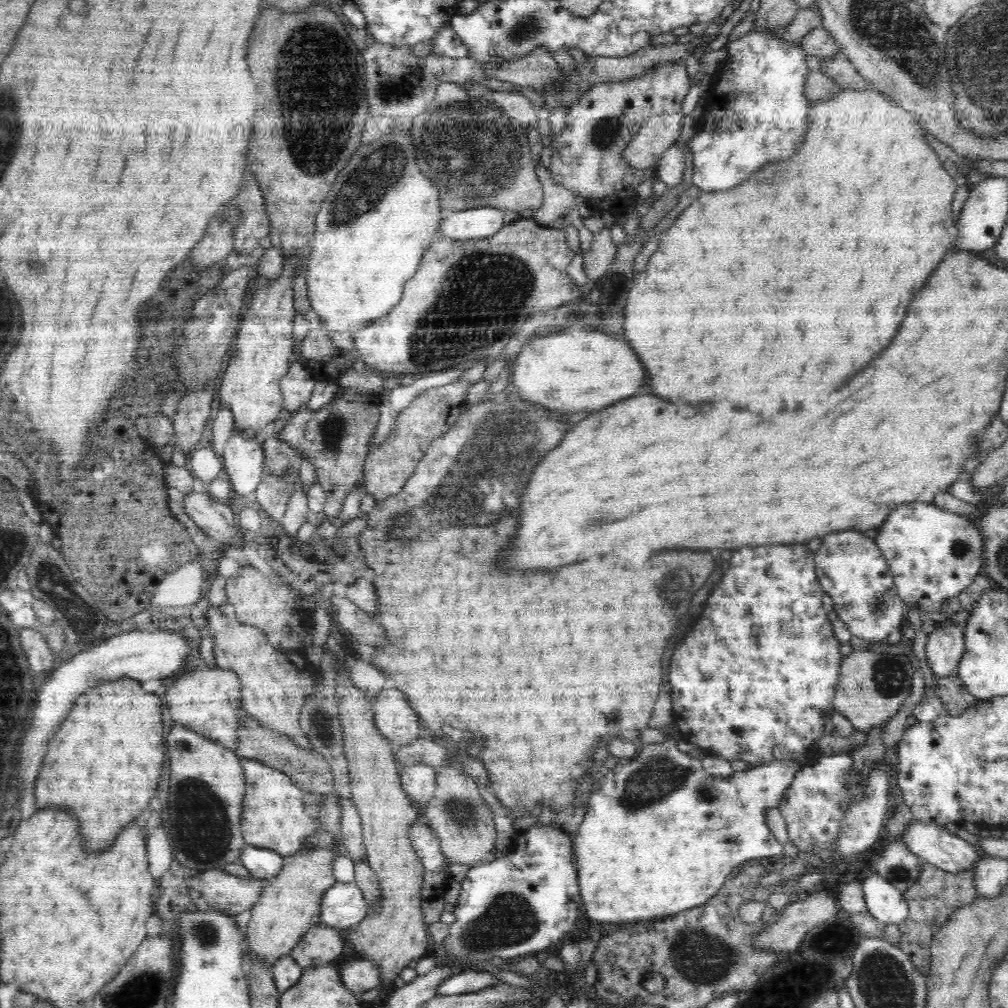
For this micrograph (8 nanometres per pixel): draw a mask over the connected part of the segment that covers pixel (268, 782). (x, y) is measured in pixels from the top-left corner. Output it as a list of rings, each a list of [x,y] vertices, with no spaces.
[[[242,759],[240,765],[246,779],[240,821],[244,842],[273,850],[287,859],[304,850],[321,826],[320,808],[326,795],[302,790],[286,774],[259,761]]]

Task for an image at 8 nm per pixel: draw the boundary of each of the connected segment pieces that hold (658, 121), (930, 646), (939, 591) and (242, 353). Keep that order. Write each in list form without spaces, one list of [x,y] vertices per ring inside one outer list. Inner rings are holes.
[[[682,110],[647,118],[623,150],[623,160],[635,170],[645,170],[658,163],[662,153],[680,136],[683,119]]]
[[[953,622],[948,624],[938,623],[932,634],[928,635],[929,639],[925,646],[928,668],[932,670],[937,678],[944,676],[957,675],[958,662],[962,660],[965,651],[965,636],[958,624]]]
[[[910,502],[898,505],[878,527],[874,542],[890,567],[898,596],[907,604],[908,609],[918,608],[922,615],[924,612],[942,611],[946,599],[954,598],[968,588],[974,578],[980,575],[985,557],[982,534],[972,520],[940,509],[934,503]]]
[[[294,252],[288,259],[285,258],[285,268],[282,275],[276,281],[270,281],[270,286],[265,290],[254,293],[252,302],[246,306],[243,312],[242,323],[236,336],[236,351],[229,359],[224,376],[220,379],[218,398],[220,408],[228,407],[232,411],[235,428],[241,430],[246,438],[259,436],[266,424],[270,424],[278,418],[283,407],[283,397],[279,389],[279,380],[287,373],[292,364],[290,358],[295,344],[293,337],[293,326],[295,322],[294,291],[292,284],[302,268],[302,259]]]

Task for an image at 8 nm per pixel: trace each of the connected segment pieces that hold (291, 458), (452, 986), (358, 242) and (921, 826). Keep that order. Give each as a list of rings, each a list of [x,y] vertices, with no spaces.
[[[277,437],[263,439],[265,472],[282,476],[296,465],[299,454],[286,442]]]
[[[463,970],[457,975],[450,975],[435,990],[435,996],[452,996],[452,994],[473,993],[489,986],[499,985],[492,973],[487,971]]]
[[[408,125],[405,129],[406,131],[403,132],[390,130],[374,142],[359,146],[358,150],[352,155],[352,160],[348,162],[348,166],[340,172],[340,176],[332,184],[332,188],[321,202],[316,213],[313,239],[310,242],[311,253],[307,259],[307,272],[305,274],[311,308],[314,309],[318,320],[322,322],[322,328],[328,332],[352,332],[355,334],[358,330],[366,328],[368,322],[386,316],[396,304],[400,303],[400,296],[404,293],[405,285],[416,275],[420,263],[424,259],[424,252],[428,250],[431,241],[437,236],[438,230],[440,230],[440,222],[447,212],[440,205],[440,193],[436,190],[436,186],[422,174],[422,169],[416,164],[416,147],[414,141],[412,141],[412,135],[408,131]]]
[[[912,820],[906,828],[906,832],[901,835],[900,840],[906,843],[906,846],[925,862],[954,875],[965,872],[964,870],[970,870],[972,866],[975,868],[984,857],[978,853],[978,849],[974,845],[955,835],[951,827],[939,826],[933,822]]]

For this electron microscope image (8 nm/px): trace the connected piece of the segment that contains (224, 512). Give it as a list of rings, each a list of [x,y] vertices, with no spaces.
[[[207,492],[187,493],[184,512],[215,543],[232,544],[239,549],[246,546],[245,534],[237,526],[232,509],[224,503],[216,502]]]

